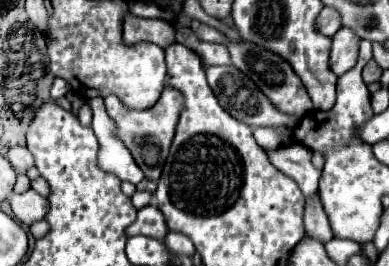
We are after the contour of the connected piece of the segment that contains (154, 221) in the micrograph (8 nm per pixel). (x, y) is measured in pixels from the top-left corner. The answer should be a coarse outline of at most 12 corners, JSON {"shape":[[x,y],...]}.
{"shape":[[154,205],[138,211],[126,235],[146,235],[164,241],[168,227]]}

